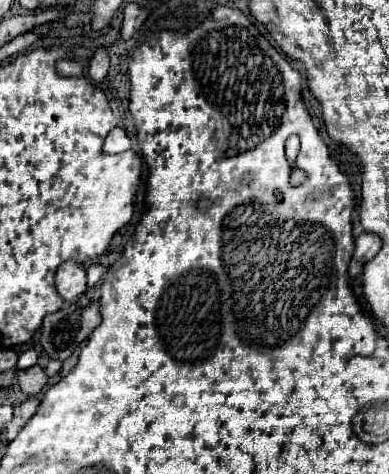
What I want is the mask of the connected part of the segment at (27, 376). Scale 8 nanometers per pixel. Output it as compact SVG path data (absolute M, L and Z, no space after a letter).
M33 365L33 367L25 369L25 371L19 371L17 379L19 379L21 391L25 395L37 395L47 385L47 375L39 365Z

